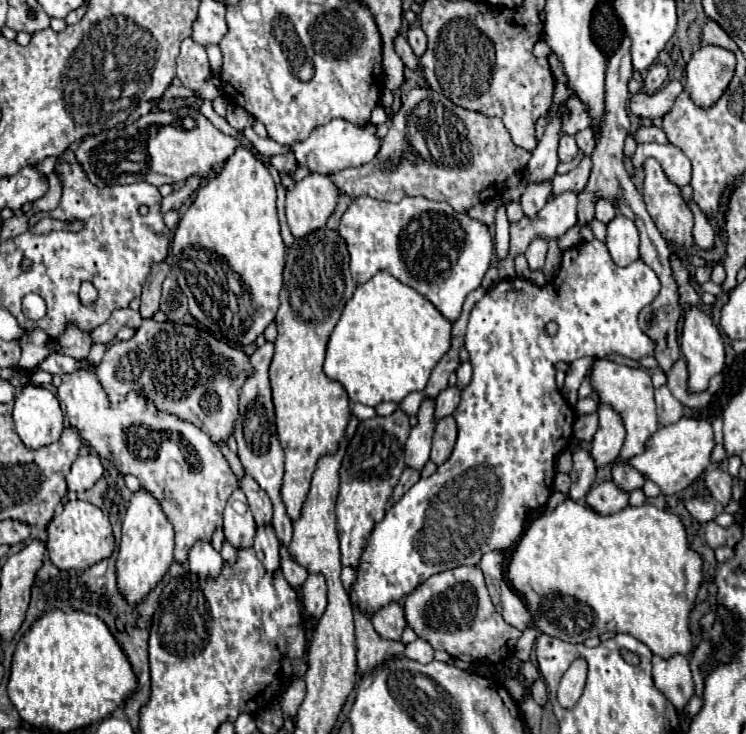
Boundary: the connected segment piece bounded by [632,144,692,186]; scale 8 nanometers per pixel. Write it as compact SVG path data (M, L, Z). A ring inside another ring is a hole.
M638 144L632 156L632 166L642 168L648 158L656 158L662 168L668 168L668 176L676 186L690 184L690 160L674 144Z

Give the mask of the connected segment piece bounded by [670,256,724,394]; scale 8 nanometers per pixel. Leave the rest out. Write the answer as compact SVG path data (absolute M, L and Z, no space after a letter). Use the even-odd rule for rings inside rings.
M676 256L670 258L670 264L672 264L672 270L674 270L674 278L676 278L676 282L678 282L680 302L682 302L682 306L684 306L684 318L686 318L684 330L682 330L680 346L682 346L686 364L688 364L688 392L690 392L690 394L700 394L700 392L708 390L710 378L722 372L722 368L724 368L724 346L722 346L722 338L720 338L718 328L710 322L708 314L700 312L700 308L698 308L700 296L698 296L698 292L694 290L686 268L682 266L682 262L680 262Z

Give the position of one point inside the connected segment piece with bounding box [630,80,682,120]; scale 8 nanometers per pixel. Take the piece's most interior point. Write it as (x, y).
(655, 106)

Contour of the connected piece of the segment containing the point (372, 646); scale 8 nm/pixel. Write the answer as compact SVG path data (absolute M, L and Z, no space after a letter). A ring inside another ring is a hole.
M352 604L356 644L358 644L358 672L368 672L390 656L398 656L406 650L400 640L388 640L376 634L370 618L358 606Z

